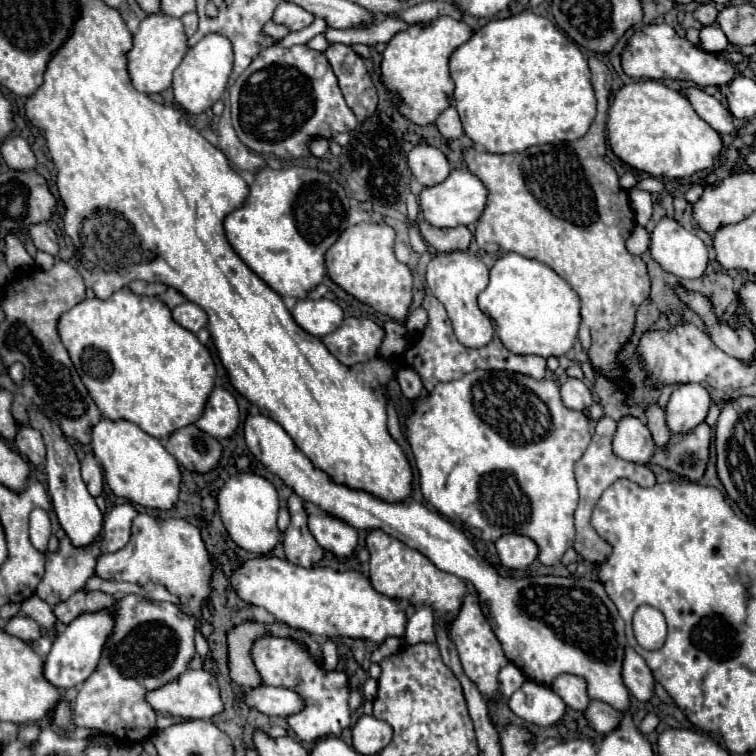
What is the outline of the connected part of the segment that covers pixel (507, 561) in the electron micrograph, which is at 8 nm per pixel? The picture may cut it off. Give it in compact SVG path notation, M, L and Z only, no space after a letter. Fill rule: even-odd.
M506 534L496 542L496 550L502 566L506 568L528 568L538 556L538 544L522 534Z

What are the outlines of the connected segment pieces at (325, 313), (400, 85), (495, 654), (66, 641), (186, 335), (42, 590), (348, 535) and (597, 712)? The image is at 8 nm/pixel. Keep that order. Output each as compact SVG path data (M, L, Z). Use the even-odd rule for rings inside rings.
M326 298L320 300L298 300L294 310L292 310L292 318L312 336L322 338L328 332L332 332L334 328L338 328L338 324L342 322L344 314L342 308Z
M440 16L428 26L408 26L390 38L386 50L382 52L380 74L382 84L390 94L398 94L398 112L414 124L428 126L436 116L452 106L454 82L448 74L450 54L472 36L472 30L450 16Z
M468 594L464 598L460 614L456 616L456 620L450 626L450 638L458 648L464 672L470 676L470 680L476 682L476 686L480 690L484 690L486 698L490 698L492 694L498 694L496 676L498 676L498 670L508 664L508 660L506 660L504 652L502 652L502 646L500 646L498 638L494 636L490 624L486 622L486 618L482 614L482 608L480 608L480 602L478 602L476 594Z
M102 608L98 612L86 612L86 614L80 614L78 618L74 618L66 626L66 630L62 634L58 634L58 638L52 644L50 660L46 658L46 662L44 662L46 680L50 680L54 686L58 686L62 690L68 690L72 686L82 684L98 666L104 644L110 638L110 634L114 632L114 622L116 622L114 608Z
M122 288L116 292L116 300L86 298L60 316L58 334L102 416L134 422L154 438L166 438L170 432L194 424L214 388L216 368L208 348L190 330L176 324L170 308L156 296L138 296L130 288Z
M68 536L62 538L58 550L46 558L46 574L36 588L36 596L50 606L56 606L78 592L94 574L100 544L102 540L98 540L94 548L86 548L86 552L82 552L82 548L74 548L70 544Z
M308 512L308 528L316 542L336 558L348 558L358 542L356 528L328 512Z
M592 700L590 706L588 706L588 710L586 710L586 718L590 720L590 726L596 732L608 734L608 732L612 732L612 730L616 730L620 726L620 722L624 720L624 712L612 708L606 702Z

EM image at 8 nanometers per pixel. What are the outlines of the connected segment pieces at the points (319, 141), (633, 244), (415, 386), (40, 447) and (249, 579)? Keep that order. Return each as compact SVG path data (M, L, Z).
M316 138L316 140L312 140L310 142L310 154L312 156L316 156L316 158L320 158L320 156L324 156L326 152L328 152L328 140L326 138Z
M634 226L634 230L630 232L630 238L626 240L626 248L632 254L644 254L648 250L650 244L650 236L642 226Z
M410 366L400 368L400 370L398 370L398 374L396 374L396 378L398 378L400 388L402 388L402 394L404 394L406 398L414 400L414 398L418 398L418 396L424 392L422 380L420 380L420 376L416 374L416 370L414 370L414 368L410 368Z
M20 426L14 438L14 448L30 462L40 464L46 458L46 446L40 430L32 426Z
M260 556L232 570L230 582L244 602L266 608L276 620L314 636L350 636L380 644L388 636L404 634L406 616L398 610L398 602L378 594L368 578L352 570L302 568L276 556Z

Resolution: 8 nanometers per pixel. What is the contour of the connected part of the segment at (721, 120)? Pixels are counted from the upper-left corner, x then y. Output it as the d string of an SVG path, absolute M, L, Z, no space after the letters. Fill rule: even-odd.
M682 88L680 94L684 98L688 98L688 102L692 104L692 108L696 110L696 114L708 122L716 132L720 134L730 134L734 130L734 124L732 124L732 116L730 112L710 94L706 94L704 90L700 88Z

